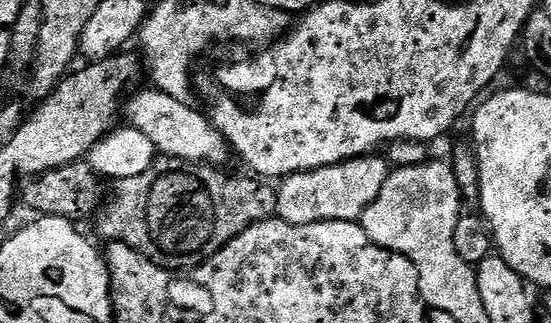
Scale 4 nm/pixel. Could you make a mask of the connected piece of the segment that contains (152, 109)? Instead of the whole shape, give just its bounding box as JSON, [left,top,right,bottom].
[125,89,229,164]

